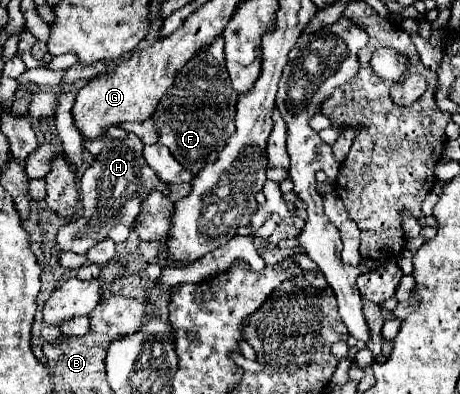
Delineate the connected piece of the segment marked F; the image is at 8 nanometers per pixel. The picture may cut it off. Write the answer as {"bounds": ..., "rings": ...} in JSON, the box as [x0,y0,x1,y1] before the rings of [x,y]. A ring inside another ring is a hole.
{"bounds":[151,33,237,177],"rings":[[[219,33],[213,43],[199,49],[197,55],[193,55],[193,59],[189,59],[189,63],[177,71],[173,85],[165,91],[157,111],[151,117],[161,133],[157,143],[169,147],[173,157],[187,171],[191,171],[193,177],[197,177],[207,163],[217,159],[227,139],[235,133],[233,119],[237,93],[233,91],[231,79],[227,75],[223,45],[223,33]]]}

